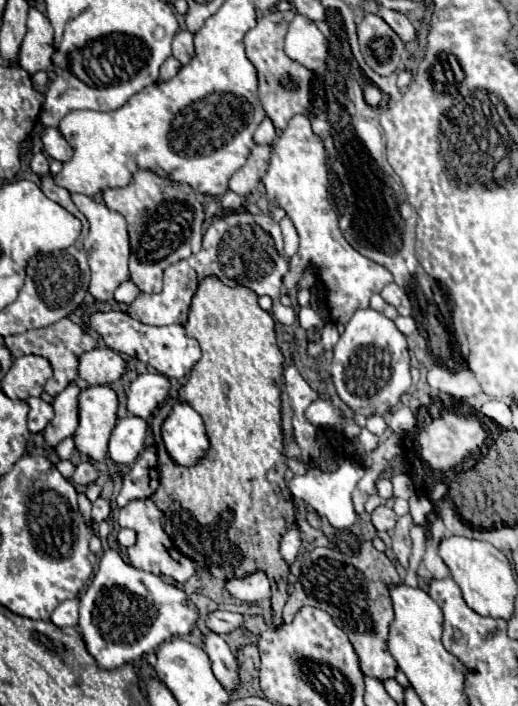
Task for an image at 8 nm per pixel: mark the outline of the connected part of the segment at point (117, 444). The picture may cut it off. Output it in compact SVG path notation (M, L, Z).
M126 416L120 418L110 436L108 454L116 464L132 464L140 450L144 448L144 438L148 434L148 424L144 418Z

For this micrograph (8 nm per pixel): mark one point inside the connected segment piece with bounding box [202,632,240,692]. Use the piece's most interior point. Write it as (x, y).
(225, 667)

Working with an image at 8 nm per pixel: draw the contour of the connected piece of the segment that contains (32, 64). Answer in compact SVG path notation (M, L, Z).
M30 8L28 14L28 32L20 48L20 66L28 74L36 74L40 70L52 68L52 54L54 54L54 30L48 18Z

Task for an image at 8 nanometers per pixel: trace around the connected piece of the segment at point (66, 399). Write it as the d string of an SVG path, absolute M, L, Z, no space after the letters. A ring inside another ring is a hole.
M70 382L62 394L56 396L52 402L54 406L54 420L46 426L44 438L50 446L56 446L64 438L72 436L78 426L78 396L80 386L76 382Z

